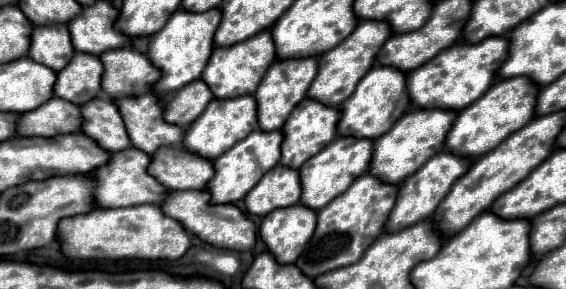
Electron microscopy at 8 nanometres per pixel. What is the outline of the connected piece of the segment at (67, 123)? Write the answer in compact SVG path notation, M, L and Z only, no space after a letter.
M53 97L35 111L23 113L19 119L19 135L23 137L51 137L83 131L83 115L79 105Z

